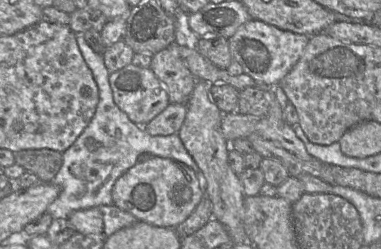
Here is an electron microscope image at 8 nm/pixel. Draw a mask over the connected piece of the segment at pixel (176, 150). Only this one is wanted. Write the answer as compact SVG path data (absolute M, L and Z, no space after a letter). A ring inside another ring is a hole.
M75 33L76 34L76 39L77 39L77 43L79 46L79 49L87 63L87 65L89 66L89 68L91 69L94 79L98 85L99 88L99 103L95 112L94 117L92 118L91 122L89 123L89 125L85 128L85 130L81 133L81 135L77 138L77 140L74 142L74 144L69 147L66 151L63 152L63 163L62 166L59 170L59 172L57 173L56 177L52 180L51 183L57 185L58 187L60 187L61 191L59 196L47 207L46 212L49 213L51 215L51 217L53 219L59 219L59 218L67 218L75 211L77 210L82 210L82 209L88 209L88 208L92 208L92 207L96 207L96 206L100 206L100 205L113 205L113 197L112 197L112 189L113 186L116 182L116 180L122 176L125 172L127 172L131 167L133 167L138 161L140 161L141 159L147 157L147 156L158 156L158 157L162 157L162 158L170 158L170 159L174 159L176 161L182 162L185 165L189 166L191 169L194 170L194 172L196 173L199 181L201 181L204 184L204 196L205 196L205 177L203 172L201 171L201 169L199 168L199 166L197 165L197 163L195 162L195 160L193 159L193 157L190 155L190 153L188 152L188 150L186 149L186 147L184 146L181 138L179 137L178 134L172 134L172 135L166 135L166 136L159 136L159 135L150 135L148 132L146 132L146 130L144 129L144 127L139 126L137 124L135 124L134 122L132 122L130 120L130 118L128 117L128 115L123 112L115 103L114 98L113 98L113 91L109 82L109 76L110 76L110 72L108 70L108 68L105 65L104 62L104 58L103 55L96 53L90 46L89 44L86 42L85 38L84 38L84 33Z

